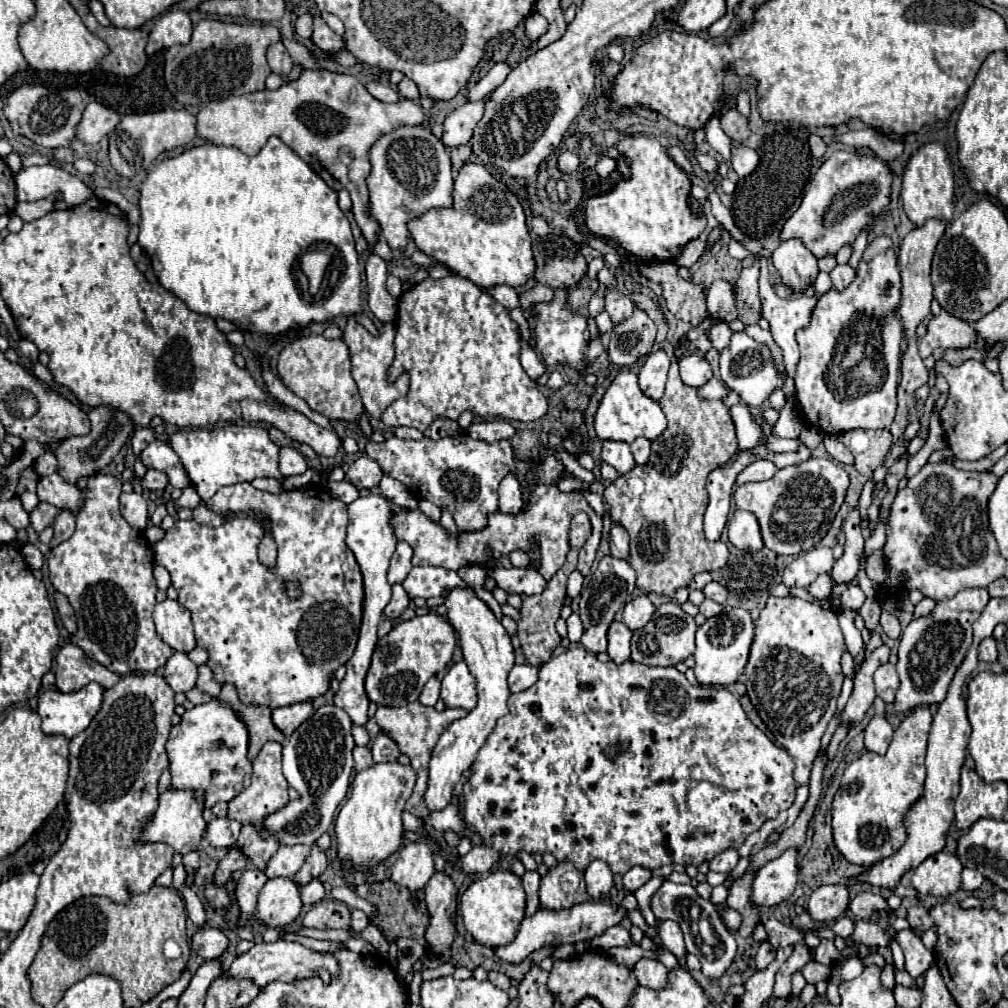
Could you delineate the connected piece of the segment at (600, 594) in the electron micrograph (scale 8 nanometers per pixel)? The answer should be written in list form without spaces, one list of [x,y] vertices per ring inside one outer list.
[[[605,555],[599,561],[595,573],[591,575],[589,585],[583,589],[581,599],[579,599],[579,615],[581,615],[583,627],[585,627],[581,643],[587,651],[597,655],[607,649],[607,629],[609,629],[611,621],[615,619],[617,609],[621,609],[625,605],[625,601],[633,589],[635,589],[635,571],[631,569],[631,565],[623,559]]]

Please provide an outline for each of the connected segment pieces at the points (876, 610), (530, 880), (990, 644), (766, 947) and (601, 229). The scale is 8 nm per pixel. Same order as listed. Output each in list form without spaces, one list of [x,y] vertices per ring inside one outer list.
[[[867,599],[863,603],[863,607],[859,609],[859,615],[863,617],[865,621],[865,627],[869,629],[869,633],[873,635],[877,631],[877,625],[879,625],[879,615],[881,615],[881,607],[875,599]]]
[[[525,871],[523,875],[523,885],[525,885],[525,893],[527,893],[527,909],[525,909],[525,915],[533,915],[541,909],[541,903],[539,903],[539,873],[537,871]]]
[[[987,637],[979,643],[979,661],[985,663],[997,661],[997,641],[993,637]]]
[[[763,941],[761,947],[759,947],[759,951],[757,951],[757,957],[755,957],[757,969],[765,969],[773,959],[775,959],[775,949],[771,947],[769,941]]]
[[[623,139],[617,143],[617,149],[633,159],[631,179],[617,185],[609,195],[589,199],[585,207],[585,223],[593,235],[615,241],[639,259],[673,261],[689,241],[698,239],[707,224],[704,214],[694,214],[687,205],[691,181],[655,139]]]

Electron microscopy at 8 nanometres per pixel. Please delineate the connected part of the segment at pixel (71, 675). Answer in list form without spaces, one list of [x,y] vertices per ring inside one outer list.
[[[67,643],[61,647],[55,657],[55,686],[63,693],[71,693],[71,691],[79,691],[81,687],[85,687],[87,683],[95,681],[101,687],[113,687],[121,677],[117,673],[111,673],[109,669],[105,669],[103,665],[91,661],[87,655],[83,655],[83,651],[73,645]]]

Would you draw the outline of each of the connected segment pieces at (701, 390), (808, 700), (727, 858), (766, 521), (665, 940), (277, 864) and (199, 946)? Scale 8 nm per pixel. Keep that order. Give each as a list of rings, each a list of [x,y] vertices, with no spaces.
[[[709,379],[709,383],[697,387],[697,395],[701,395],[701,399],[721,399],[727,391],[723,389],[723,383],[719,383],[717,379]]]
[[[769,597],[765,609],[755,621],[755,639],[745,667],[747,693],[765,725],[775,735],[775,741],[791,753],[797,765],[797,787],[809,783],[821,735],[835,713],[835,703],[843,683],[839,663],[843,647],[845,641],[837,623],[837,613],[823,611],[819,605],[799,597]]]
[[[725,849],[723,853],[715,855],[711,861],[709,861],[709,869],[715,871],[715,873],[729,873],[735,869],[739,861],[739,855],[735,849]]]
[[[807,459],[805,463],[779,469],[771,479],[739,485],[733,493],[737,509],[757,517],[765,547],[777,555],[799,555],[813,549],[829,531],[849,487],[847,473],[833,473],[833,461]]]
[[[663,921],[657,929],[659,929],[659,939],[661,939],[665,949],[669,949],[677,959],[687,955],[685,943],[683,943],[683,935],[681,935],[681,927],[677,927],[677,923]]]
[[[301,843],[299,845],[279,845],[279,851],[271,857],[265,869],[265,875],[269,879],[293,877],[301,869],[309,851],[311,851],[311,845],[301,845]]]
[[[199,927],[191,937],[191,949],[205,961],[221,957],[229,947],[229,939],[215,927]]]

